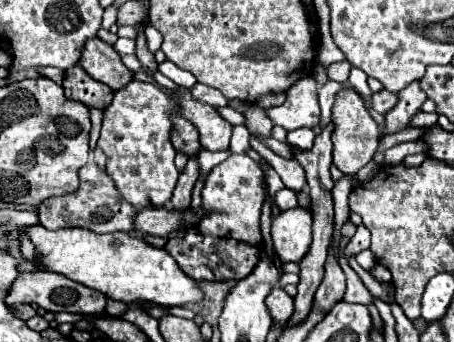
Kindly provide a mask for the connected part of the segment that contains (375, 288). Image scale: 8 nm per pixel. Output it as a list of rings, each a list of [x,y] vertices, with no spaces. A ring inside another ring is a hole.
[[[351,257],[349,259],[349,265],[356,271],[356,273],[363,281],[364,285],[374,297],[378,297],[386,303],[390,302],[388,291],[385,290],[382,285],[380,285],[380,283],[376,279],[374,279],[367,271],[360,267],[355,257]]]

